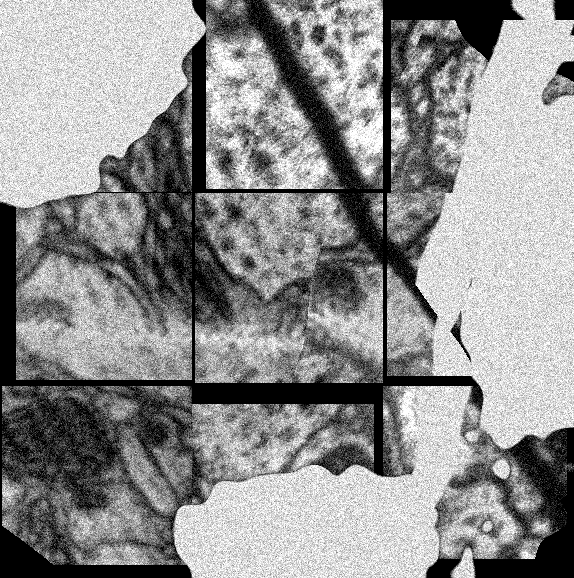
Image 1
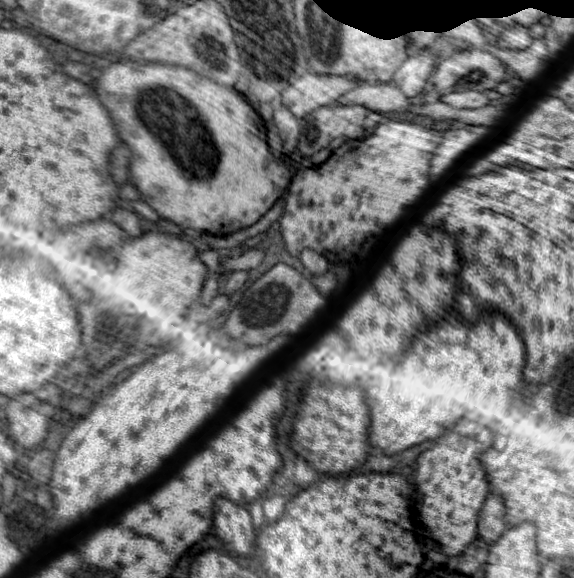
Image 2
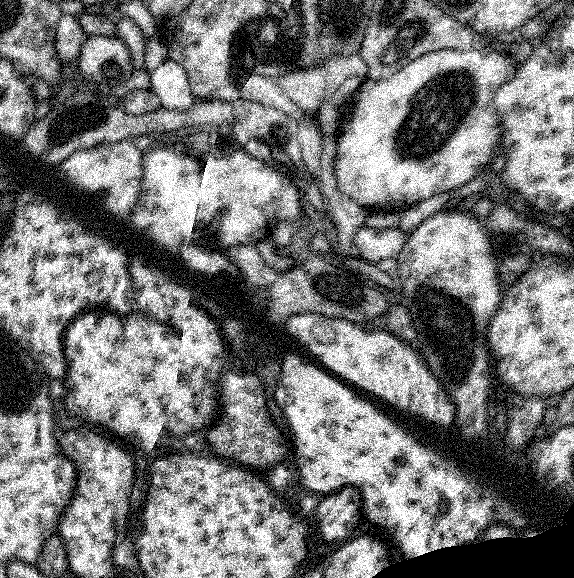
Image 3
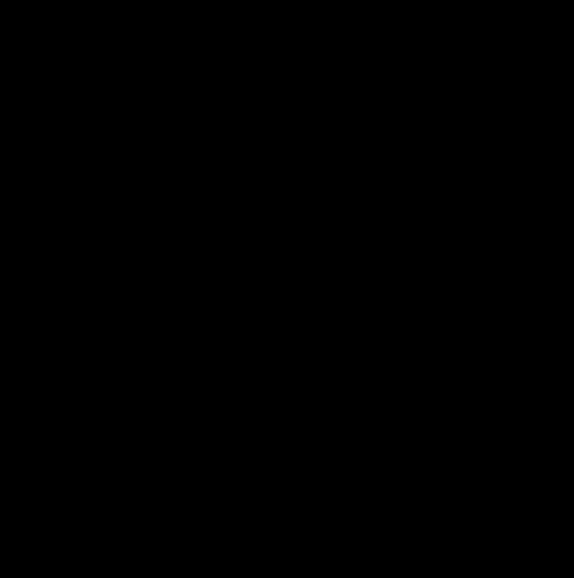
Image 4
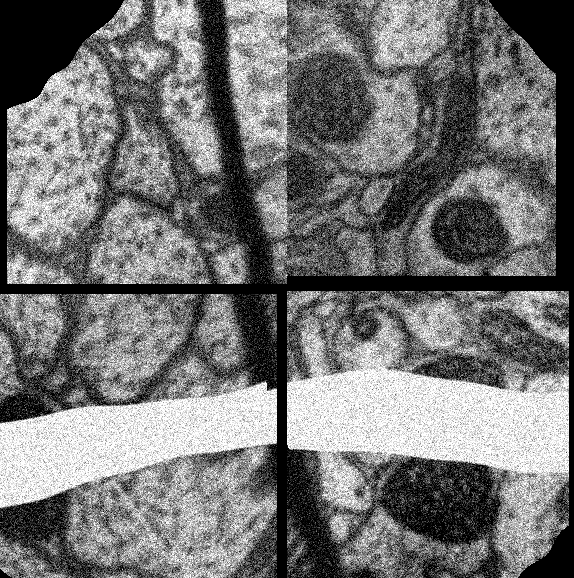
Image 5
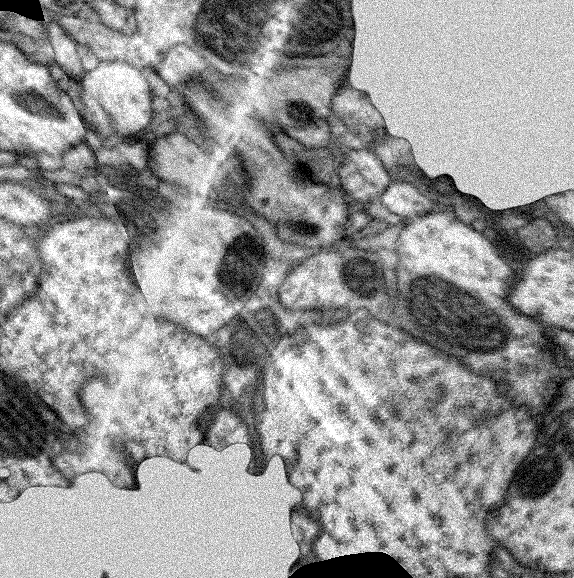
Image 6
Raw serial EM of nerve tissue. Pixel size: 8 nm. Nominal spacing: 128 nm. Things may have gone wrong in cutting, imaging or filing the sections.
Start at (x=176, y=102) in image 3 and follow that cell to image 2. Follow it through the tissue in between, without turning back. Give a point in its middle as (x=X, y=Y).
(x=411, y=76)

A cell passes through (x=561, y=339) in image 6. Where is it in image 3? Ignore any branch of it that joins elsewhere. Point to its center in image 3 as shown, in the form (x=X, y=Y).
(x=525, y=417)

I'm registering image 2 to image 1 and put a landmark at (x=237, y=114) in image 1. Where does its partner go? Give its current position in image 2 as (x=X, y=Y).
(x=141, y=413)

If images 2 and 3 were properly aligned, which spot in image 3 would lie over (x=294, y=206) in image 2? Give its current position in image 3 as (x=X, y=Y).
(x=295, y=195)

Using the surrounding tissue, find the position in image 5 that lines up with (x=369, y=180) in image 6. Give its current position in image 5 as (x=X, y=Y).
(x=362, y=228)

